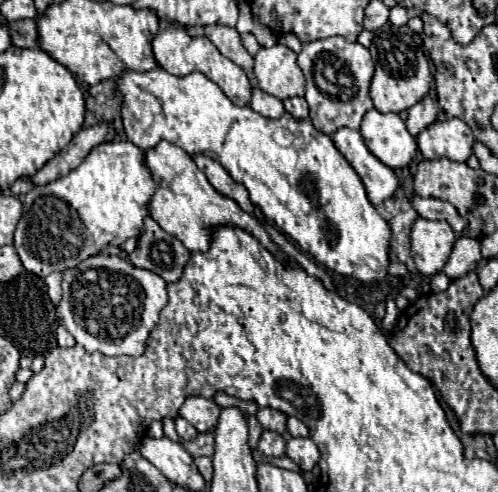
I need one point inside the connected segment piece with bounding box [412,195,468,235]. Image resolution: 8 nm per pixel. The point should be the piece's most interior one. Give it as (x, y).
(428, 208)

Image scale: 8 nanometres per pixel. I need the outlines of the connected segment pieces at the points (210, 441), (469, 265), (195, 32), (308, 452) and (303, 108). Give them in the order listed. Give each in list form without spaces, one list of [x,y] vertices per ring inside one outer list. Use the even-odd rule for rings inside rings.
[[[200,433],[192,441],[182,441],[182,447],[192,455],[192,457],[210,457],[214,451],[214,433]]]
[[[458,237],[458,241],[454,243],[454,249],[452,249],[452,255],[450,255],[448,263],[444,265],[444,273],[450,279],[458,279],[470,271],[476,271],[480,261],[482,261],[480,241],[472,239],[472,237]]]
[[[212,25],[212,27],[184,27],[188,31],[188,35],[192,37],[208,37],[216,47],[218,51],[232,59],[236,65],[240,65],[246,75],[250,79],[254,79],[254,73],[252,73],[252,67],[254,67],[254,59],[248,55],[248,51],[244,51],[242,43],[240,43],[240,35],[236,29],[232,27],[220,27],[220,25]]]
[[[294,437],[286,443],[286,455],[302,469],[312,471],[312,467],[320,461],[320,451],[310,437]]]
[[[290,97],[284,101],[284,107],[288,113],[292,113],[296,119],[308,117],[308,103],[304,97]]]

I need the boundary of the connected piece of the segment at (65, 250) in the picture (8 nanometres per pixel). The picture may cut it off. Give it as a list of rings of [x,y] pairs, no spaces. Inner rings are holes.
[[[130,141],[98,145],[78,169],[48,185],[34,187],[22,199],[24,213],[16,227],[14,247],[24,269],[46,277],[52,271],[78,267],[106,245],[122,245],[128,237],[138,237],[154,191],[156,183],[140,147]]]

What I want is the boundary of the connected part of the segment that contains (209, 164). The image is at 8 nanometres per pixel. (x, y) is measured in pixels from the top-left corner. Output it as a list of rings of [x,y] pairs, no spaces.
[[[194,155],[194,163],[196,163],[198,169],[208,177],[208,181],[212,183],[212,187],[214,187],[216,191],[220,191],[222,195],[234,199],[244,211],[248,211],[248,213],[254,211],[254,205],[252,205],[252,201],[248,199],[246,187],[240,185],[240,183],[236,183],[218,161],[208,159],[206,155]]]

